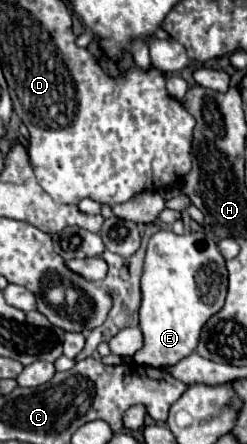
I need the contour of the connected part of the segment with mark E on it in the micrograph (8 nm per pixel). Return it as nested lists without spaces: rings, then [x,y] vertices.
[[[169,229],[157,231],[147,245],[141,293],[139,327],[145,343],[141,351],[133,355],[133,361],[147,367],[179,363],[195,351],[203,325],[225,303],[227,269],[215,237],[209,233],[175,235]]]

